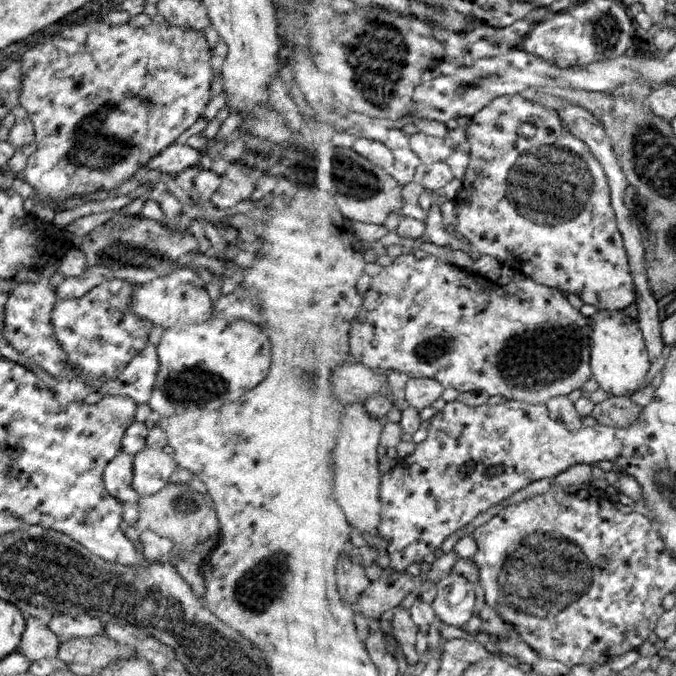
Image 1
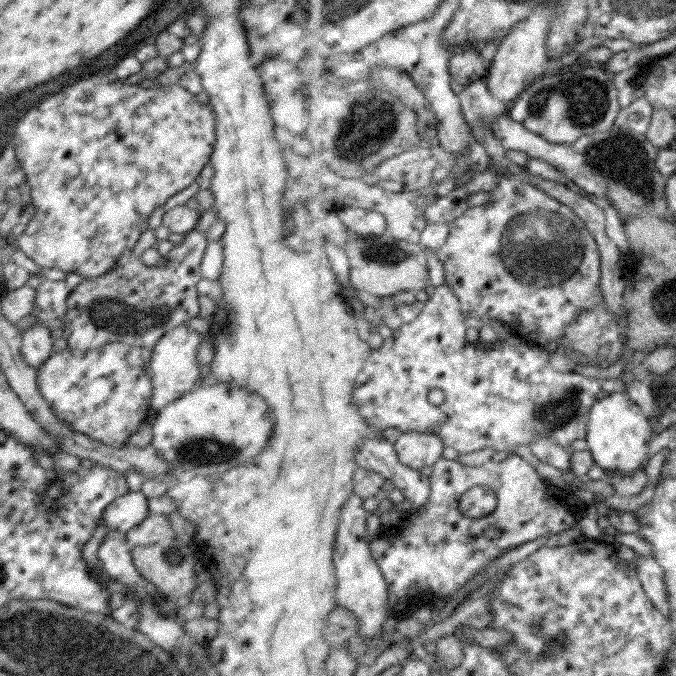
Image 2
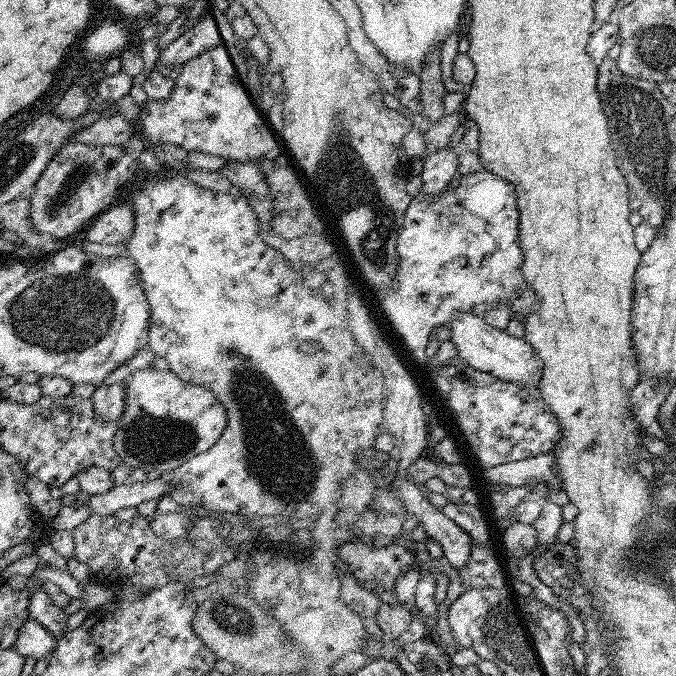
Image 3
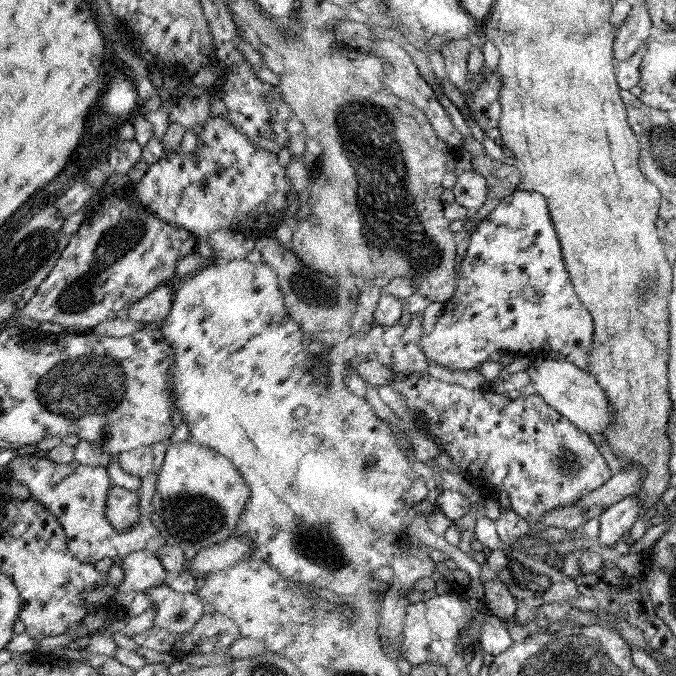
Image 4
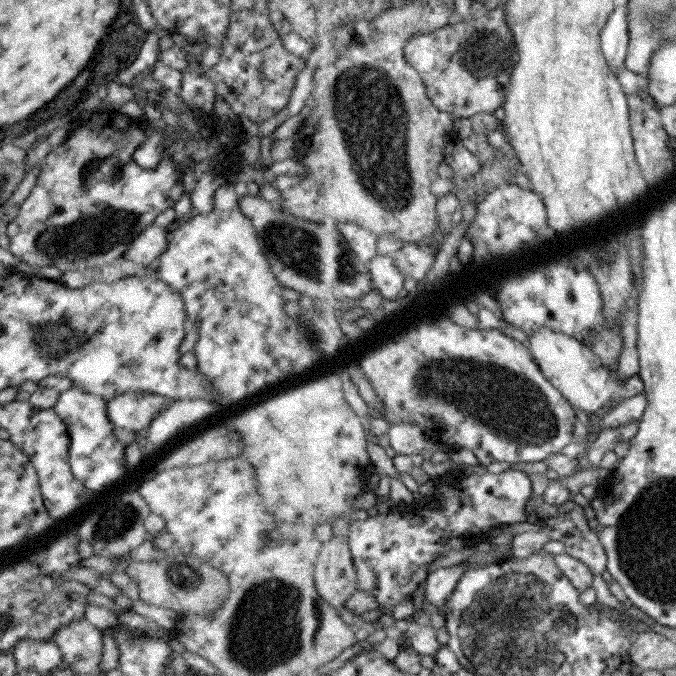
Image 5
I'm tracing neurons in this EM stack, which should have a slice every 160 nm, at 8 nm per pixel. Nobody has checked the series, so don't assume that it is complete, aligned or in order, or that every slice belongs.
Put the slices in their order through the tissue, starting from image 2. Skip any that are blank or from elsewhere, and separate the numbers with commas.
2, 1, 5, 4, 3

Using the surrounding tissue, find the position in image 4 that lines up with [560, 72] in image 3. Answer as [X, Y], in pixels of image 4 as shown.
[581, 107]

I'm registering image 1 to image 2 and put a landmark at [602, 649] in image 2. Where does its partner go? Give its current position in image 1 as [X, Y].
[609, 585]

